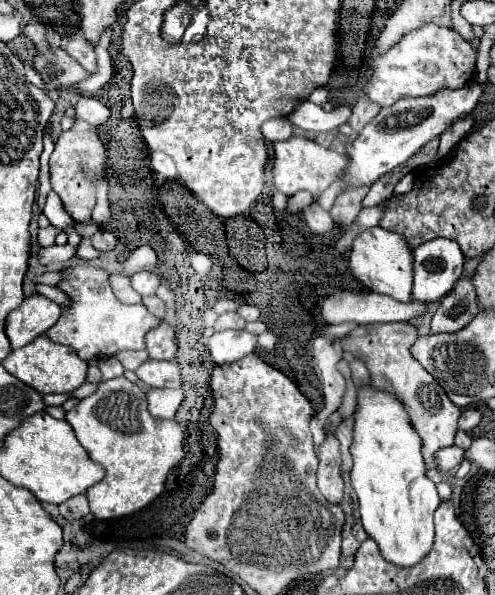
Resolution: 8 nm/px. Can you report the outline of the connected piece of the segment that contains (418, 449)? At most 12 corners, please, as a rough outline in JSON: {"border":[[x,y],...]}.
{"border":[[358,388],[350,484],[382,556],[432,548],[440,496],[404,404]]}

